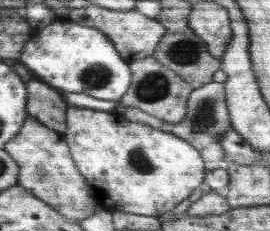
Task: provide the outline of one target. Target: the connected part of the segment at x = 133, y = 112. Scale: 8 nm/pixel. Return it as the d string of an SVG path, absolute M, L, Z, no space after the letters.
M212 81L200 88L193 89L187 100L188 112L186 112L184 120L182 120L179 125L171 125L168 122L164 122L164 120L160 120L160 118L150 116L150 114L138 110L138 108L128 108L120 101L117 101L115 107L116 112L119 115L123 115L128 121L140 122L140 124L146 124L146 126L163 130L164 132L171 132L187 140L198 152L200 152L200 156L204 159L207 171L227 165L225 152L219 140L221 136L232 127L232 124L230 124L225 90L222 85Z

